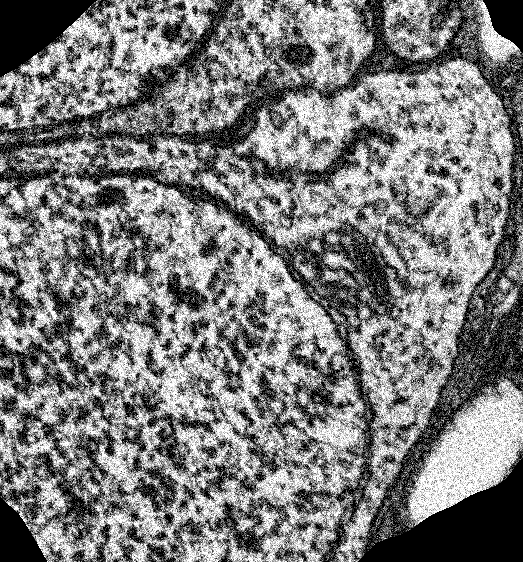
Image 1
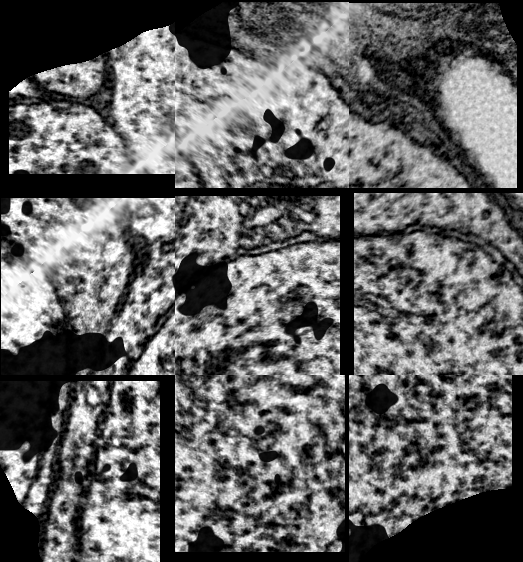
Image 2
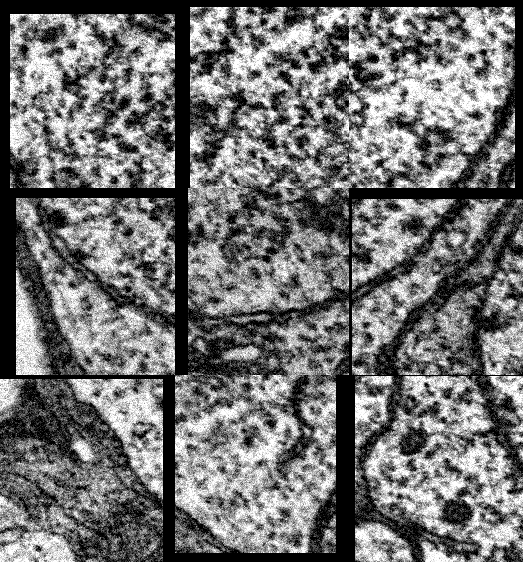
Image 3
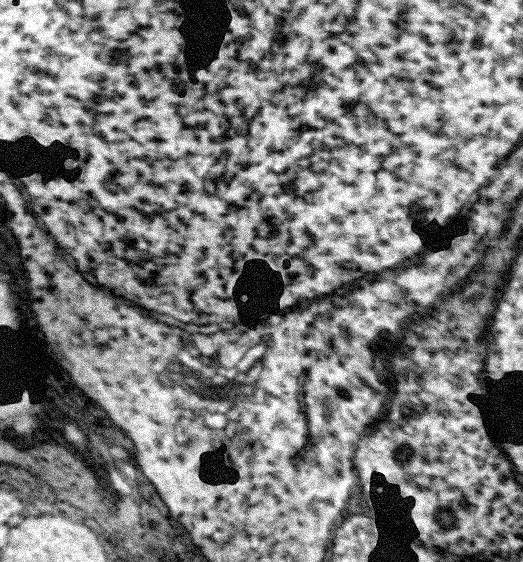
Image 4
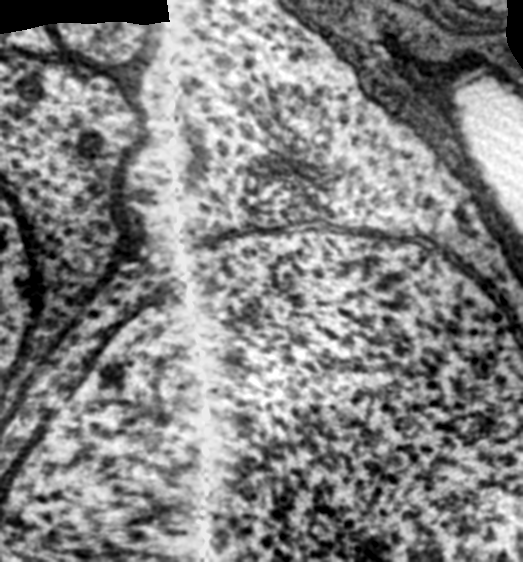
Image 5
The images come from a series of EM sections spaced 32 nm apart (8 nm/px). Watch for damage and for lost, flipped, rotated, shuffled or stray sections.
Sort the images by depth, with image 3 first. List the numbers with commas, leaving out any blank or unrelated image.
3, 2, 1, 5, 4

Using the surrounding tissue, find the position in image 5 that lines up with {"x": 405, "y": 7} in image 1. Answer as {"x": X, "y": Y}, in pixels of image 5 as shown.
{"x": 84, "y": 32}

